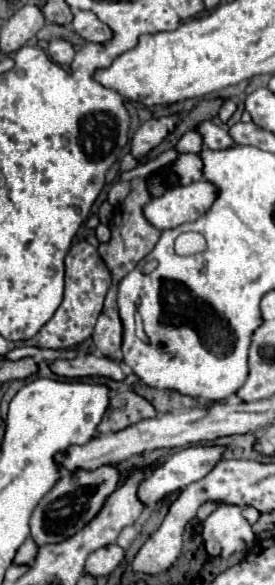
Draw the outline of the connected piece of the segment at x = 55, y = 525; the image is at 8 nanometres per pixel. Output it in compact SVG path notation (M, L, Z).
M102 466L98 470L86 472L62 472L60 480L52 486L52 490L38 502L38 506L32 512L30 518L30 530L32 538L38 546L42 544L56 544L70 536L74 536L78 530L82 530L92 516L102 508L104 500L116 490L118 486L118 470L114 466Z

